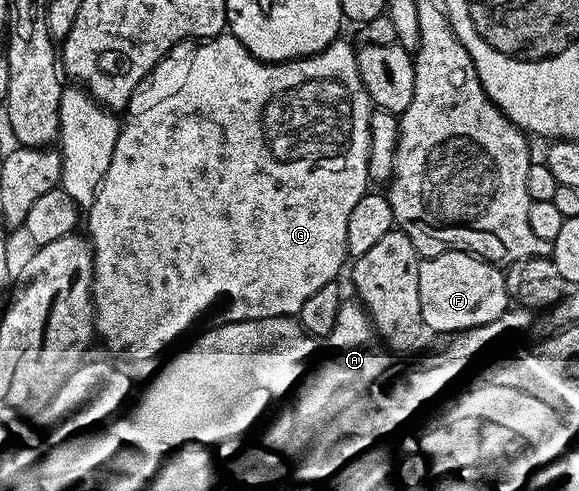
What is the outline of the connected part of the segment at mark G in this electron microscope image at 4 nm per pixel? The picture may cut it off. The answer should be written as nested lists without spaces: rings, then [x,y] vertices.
[[[221,33],[214,39],[203,41],[185,41],[174,45],[166,52],[160,64],[140,82],[139,89],[132,94],[132,100],[128,102],[126,114],[122,119],[118,141],[114,145],[114,157],[110,157],[110,169],[106,169],[106,177],[102,177],[102,185],[96,190],[94,201],[86,209],[86,223],[88,219],[86,235],[92,245],[92,306],[96,312],[95,334],[98,336],[99,342],[101,339],[112,351],[125,351],[132,359],[156,359],[159,355],[166,354],[179,339],[185,338],[184,340],[187,340],[201,326],[199,323],[203,319],[212,319],[208,321],[219,321],[220,323],[237,323],[251,319],[278,317],[279,315],[299,316],[302,305],[306,305],[306,301],[310,301],[310,297],[314,297],[314,293],[318,293],[318,289],[322,289],[322,285],[333,282],[337,278],[336,274],[344,267],[344,259],[349,258],[348,246],[346,245],[346,224],[350,222],[350,213],[354,210],[354,205],[358,205],[358,201],[362,201],[362,197],[370,187],[368,178],[370,129],[368,122],[372,116],[374,104],[362,85],[362,77],[358,73],[356,53],[355,46],[351,47],[344,40],[344,37],[337,37],[329,47],[322,49],[317,55],[307,55],[304,59],[291,59],[285,63],[263,63],[260,59],[255,59],[246,49],[246,45],[242,45],[242,41],[238,41],[230,33]]]

